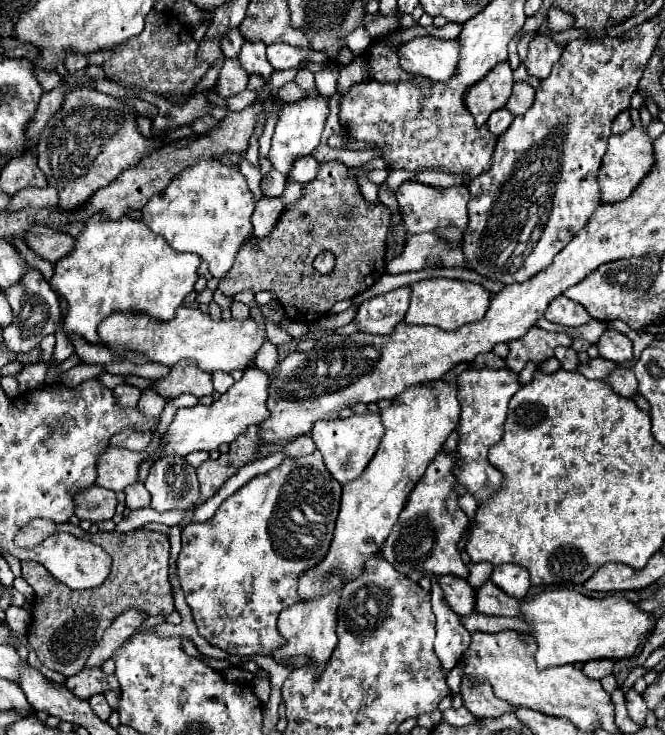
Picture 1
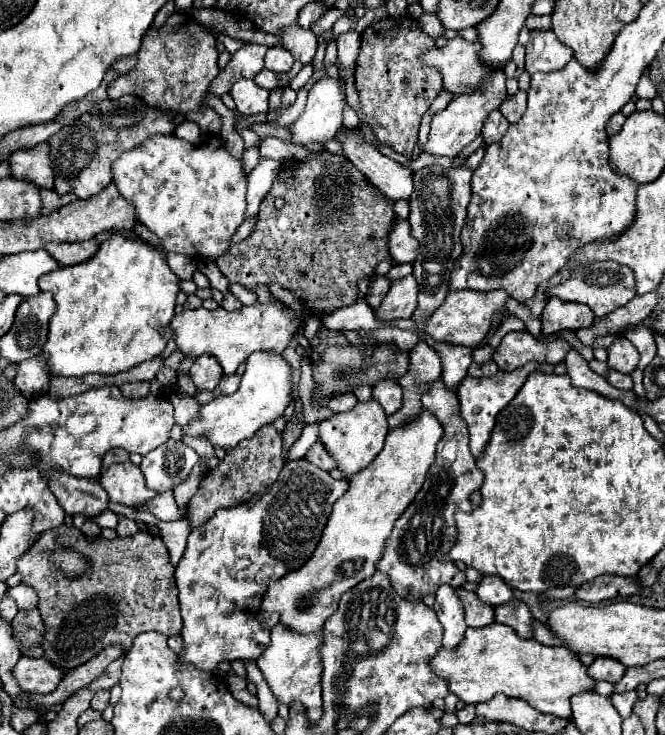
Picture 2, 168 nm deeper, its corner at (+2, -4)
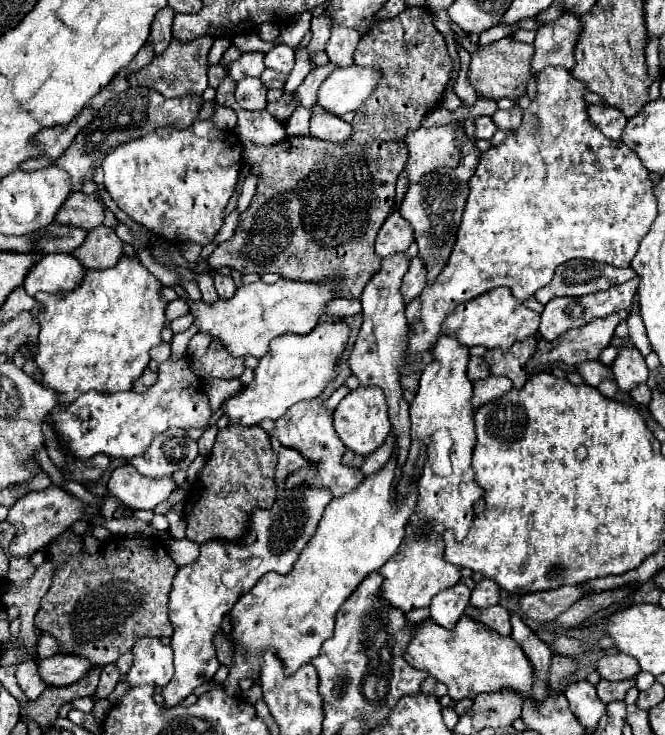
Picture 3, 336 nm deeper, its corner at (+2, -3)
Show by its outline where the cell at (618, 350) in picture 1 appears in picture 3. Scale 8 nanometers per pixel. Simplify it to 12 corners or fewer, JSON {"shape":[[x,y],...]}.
{"shape":[[619,348],[611,364],[623,392],[647,380],[637,348]]}

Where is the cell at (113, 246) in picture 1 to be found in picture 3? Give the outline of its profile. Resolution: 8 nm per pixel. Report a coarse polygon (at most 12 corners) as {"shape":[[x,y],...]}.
{"shape":[[121,254],[37,292],[41,384],[61,406],[131,390],[167,326],[163,284]]}

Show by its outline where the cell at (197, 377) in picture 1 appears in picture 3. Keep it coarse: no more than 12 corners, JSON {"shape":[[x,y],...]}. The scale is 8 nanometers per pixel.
{"shape":[[217,340],[191,362],[201,380],[239,378],[243,358],[233,358]]}

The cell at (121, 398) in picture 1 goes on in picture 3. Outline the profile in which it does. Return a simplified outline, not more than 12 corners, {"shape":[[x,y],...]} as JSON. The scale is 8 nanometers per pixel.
{"shape":[[151,368],[135,380],[133,392],[145,392],[157,382]]}

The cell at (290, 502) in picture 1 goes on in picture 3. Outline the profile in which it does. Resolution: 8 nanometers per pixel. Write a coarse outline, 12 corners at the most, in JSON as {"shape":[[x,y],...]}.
{"shape":[[285,488],[237,542],[209,540],[169,594],[177,706],[219,668],[241,594],[287,574],[333,494]]}

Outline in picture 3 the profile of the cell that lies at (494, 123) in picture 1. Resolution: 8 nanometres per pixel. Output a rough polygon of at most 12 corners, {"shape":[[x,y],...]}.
{"shape":[[491,116],[475,120],[477,138],[491,140],[497,132]]}

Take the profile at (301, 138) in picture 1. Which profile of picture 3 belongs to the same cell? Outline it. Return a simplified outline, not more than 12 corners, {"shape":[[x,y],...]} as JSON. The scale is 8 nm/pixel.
{"shape":[[337,68],[321,84],[317,106],[335,116],[357,110],[381,72]]}

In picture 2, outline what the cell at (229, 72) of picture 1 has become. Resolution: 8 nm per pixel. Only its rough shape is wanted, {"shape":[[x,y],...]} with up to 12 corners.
{"shape":[[239,79],[231,97],[241,115],[267,113],[267,89]]}

